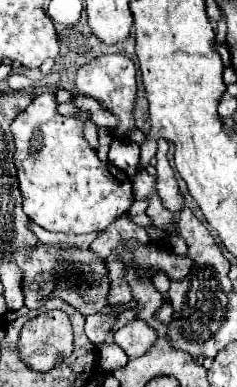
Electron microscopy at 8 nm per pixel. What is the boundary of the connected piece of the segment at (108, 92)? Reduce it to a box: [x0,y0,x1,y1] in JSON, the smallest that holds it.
[76,55,136,137]

